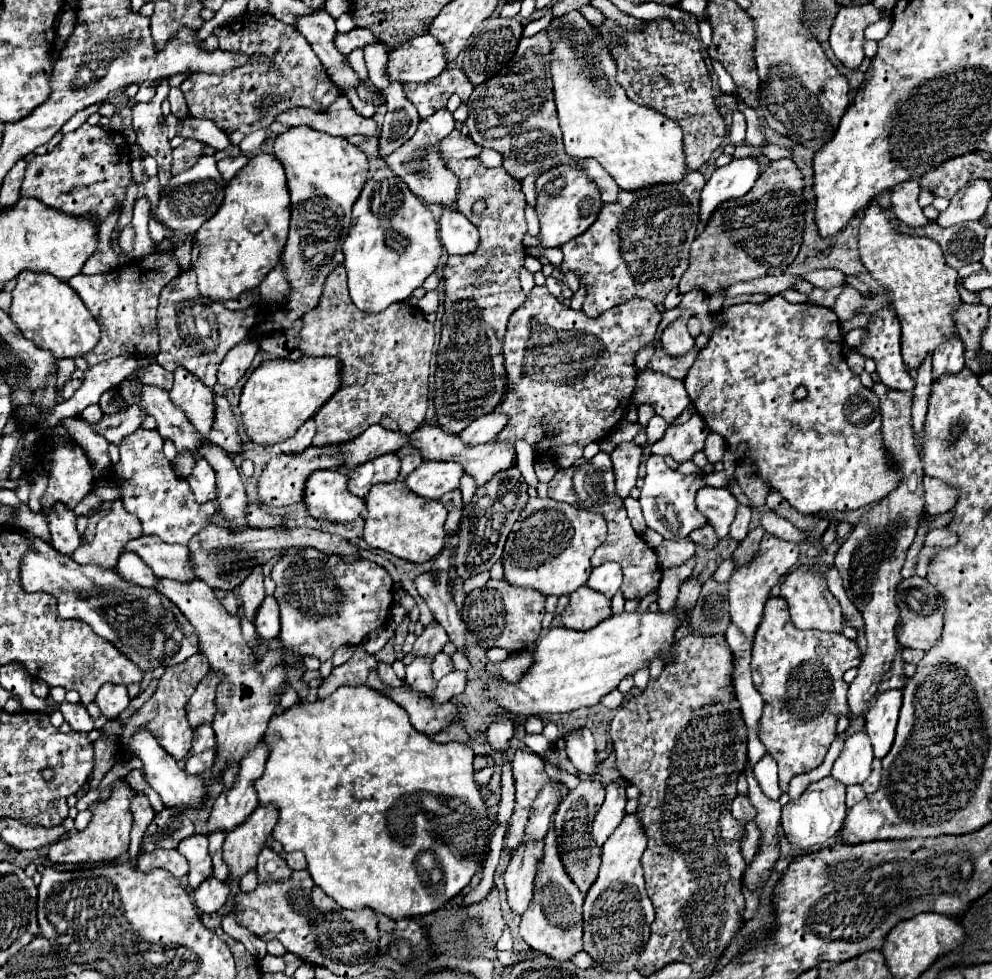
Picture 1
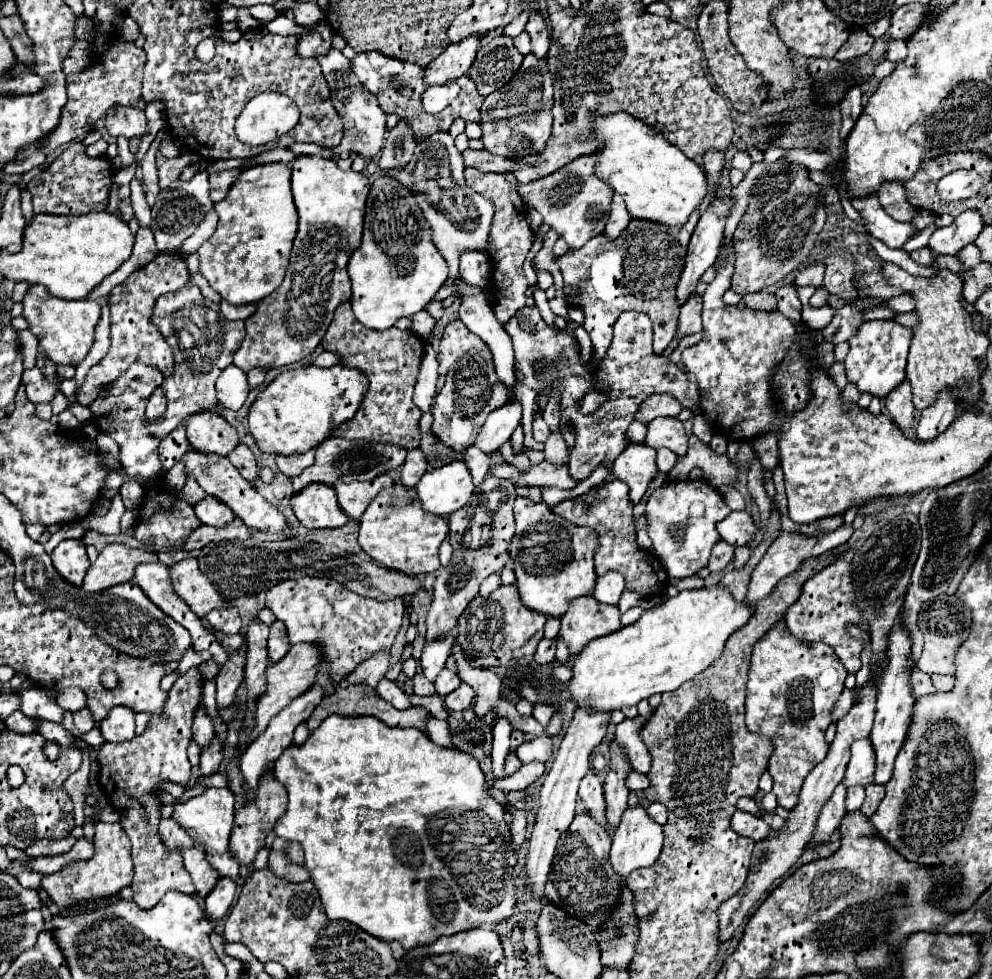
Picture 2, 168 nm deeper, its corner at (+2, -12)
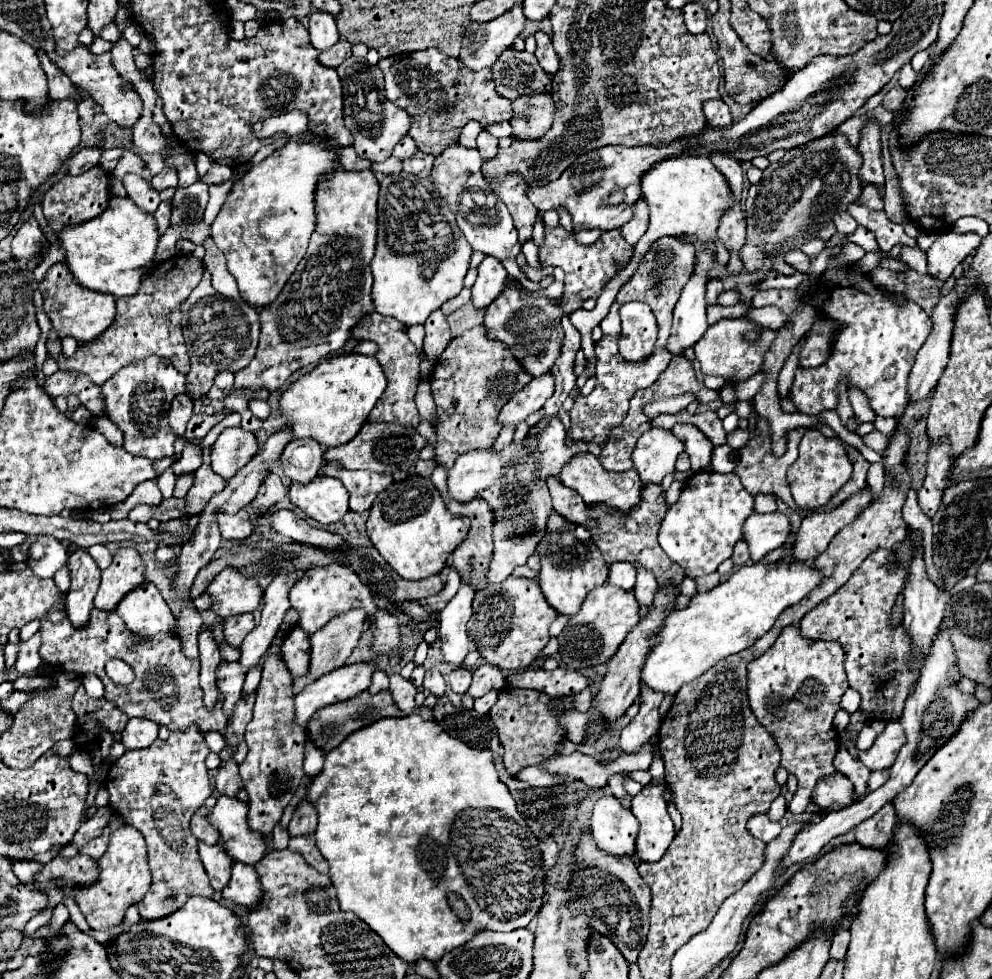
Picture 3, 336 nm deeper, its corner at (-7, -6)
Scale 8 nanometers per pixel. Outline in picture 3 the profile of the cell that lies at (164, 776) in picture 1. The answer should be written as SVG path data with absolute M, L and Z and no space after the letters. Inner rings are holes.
M219 796L207 820L219 832L221 844L233 860L255 866L263 858L265 838L247 826L247 804L243 800Z

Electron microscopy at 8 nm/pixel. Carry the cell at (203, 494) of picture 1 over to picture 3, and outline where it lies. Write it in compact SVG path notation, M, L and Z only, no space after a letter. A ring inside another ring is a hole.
M245 508L239 510L233 516L225 514L225 512L217 512L215 520L217 520L221 536L225 540L245 540L251 534L251 530L253 530L251 518L249 518L249 514L247 514Z

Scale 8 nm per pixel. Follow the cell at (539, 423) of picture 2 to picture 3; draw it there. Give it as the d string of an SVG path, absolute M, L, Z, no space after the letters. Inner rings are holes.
M553 510L545 528L547 528L543 532L545 536L537 544L537 550L535 550L541 556L541 570L539 570L537 582L541 586L545 600L559 614L573 616L575 612L579 612L587 592L591 592L593 588L599 588L607 582L609 570L607 570L607 564L605 564L599 548L591 540L591 534L585 526L569 522Z

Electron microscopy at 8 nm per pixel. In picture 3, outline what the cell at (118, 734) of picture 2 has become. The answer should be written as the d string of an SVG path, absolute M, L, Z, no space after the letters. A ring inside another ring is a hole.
M131 718L125 726L125 730L121 732L121 742L125 744L127 750L147 748L157 738L157 730L159 730L159 726L153 720Z

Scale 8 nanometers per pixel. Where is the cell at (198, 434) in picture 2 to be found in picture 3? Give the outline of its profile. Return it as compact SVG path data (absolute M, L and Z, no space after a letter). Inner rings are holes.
M241 426L225 428L211 446L211 468L229 480L241 466L257 454L257 438Z

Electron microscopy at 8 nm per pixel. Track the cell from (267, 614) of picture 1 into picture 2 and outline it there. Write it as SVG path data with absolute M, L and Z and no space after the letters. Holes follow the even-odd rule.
M276 620L270 626L270 638L268 638L268 652L270 652L270 660L272 662L280 662L290 650L290 642L288 642L288 634L286 628L280 620Z

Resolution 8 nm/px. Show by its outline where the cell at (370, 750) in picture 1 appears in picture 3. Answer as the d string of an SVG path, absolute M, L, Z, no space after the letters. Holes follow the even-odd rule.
M411 714L403 718L383 718L369 724L367 728L359 728L357 732L351 732L335 750L325 754L323 770L317 776L311 776L307 782L305 800L311 802L317 810L319 826L315 832L315 840L319 852L329 862L329 878L337 890L337 900L341 904L341 910L351 910L355 916L359 916L365 924L369 924L369 928L373 928L383 938L383 942L391 950L395 950L395 954L399 954L399 958L407 962L415 962L419 958L427 958L435 962L443 956L443 952L471 940L471 936L479 930L511 932L523 928L543 906L545 870L543 870L541 852L537 848L537 838L529 830L521 814L517 812L515 800L509 794L507 786L499 780L491 752L469 748L465 742L441 730L437 722L421 720L421 716Z

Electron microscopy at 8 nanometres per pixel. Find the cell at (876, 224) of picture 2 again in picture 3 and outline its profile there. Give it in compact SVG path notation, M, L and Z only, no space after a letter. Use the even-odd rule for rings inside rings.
M863 182L859 204L867 206L867 208L873 208L873 210L881 210L881 206L883 206L883 196L881 194L883 192L879 192L879 186L869 184L869 182Z

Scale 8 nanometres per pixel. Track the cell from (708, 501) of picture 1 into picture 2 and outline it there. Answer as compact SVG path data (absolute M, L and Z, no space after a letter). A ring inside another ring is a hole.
M732 512L726 520L718 524L718 532L724 542L736 544L736 546L748 546L754 534L758 532L758 526L754 518L748 512Z

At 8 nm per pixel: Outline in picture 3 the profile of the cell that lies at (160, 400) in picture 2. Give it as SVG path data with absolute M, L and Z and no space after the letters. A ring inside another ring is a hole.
M177 394L171 402L171 408L167 412L167 418L169 418L169 426L171 430L177 434L177 436L183 436L185 432L185 426L187 426L187 420L191 418L191 412L193 412L193 402L187 394Z

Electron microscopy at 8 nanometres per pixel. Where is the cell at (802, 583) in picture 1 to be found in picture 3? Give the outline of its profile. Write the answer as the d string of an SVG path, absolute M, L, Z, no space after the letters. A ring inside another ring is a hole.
M877 550L869 554L863 564L851 574L851 578L827 600L819 602L813 610L809 610L799 624L799 630L805 638L811 640L837 640L845 654L847 654L847 678L849 686L855 688L861 694L861 708L867 712L867 720L897 720L899 712L903 712L903 700L909 696L911 686L919 678L917 672L909 672L907 668L907 656L909 656L909 640L907 632L903 632L901 626L889 628L889 612L897 598L897 594L903 590L905 576L901 568L889 566L889 560L893 558L891 550Z

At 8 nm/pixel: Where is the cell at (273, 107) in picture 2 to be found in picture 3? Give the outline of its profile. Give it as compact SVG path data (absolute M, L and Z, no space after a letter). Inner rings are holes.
M289 110L289 112L281 112L277 116L267 116L267 118L259 120L259 124L253 125L253 134L259 139L285 132L291 140L283 148L275 150L269 158L255 164L243 178L239 178L233 184L225 204L221 206L221 210L215 218L215 224L211 226L211 236L215 234L215 244L225 254L227 270L237 280L237 286L239 286L243 300L255 308L267 306L279 296L285 282L295 272L295 266L305 256L309 236L315 228L315 208L313 208L315 206L315 200L313 200L315 198L315 184L317 184L317 178L321 174L327 174L333 170L333 160L337 160L337 154L333 150L325 148L323 144L293 140L295 134L307 132L307 122L309 120L307 120L305 112Z

